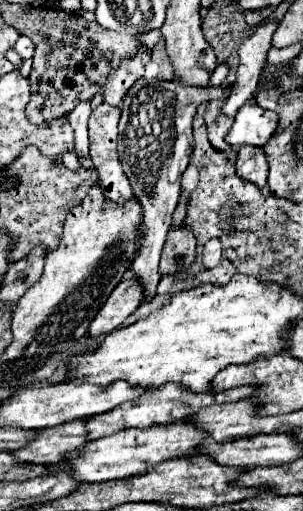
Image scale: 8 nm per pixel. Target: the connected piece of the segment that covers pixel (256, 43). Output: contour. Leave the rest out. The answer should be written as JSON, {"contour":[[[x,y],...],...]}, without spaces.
{"contour":[[[264,23],[238,47],[240,65],[236,71],[236,81],[232,85],[230,95],[226,97],[226,101],[222,105],[222,113],[226,117],[234,117],[236,111],[248,99],[254,97],[274,31],[276,31],[276,23]]]}

